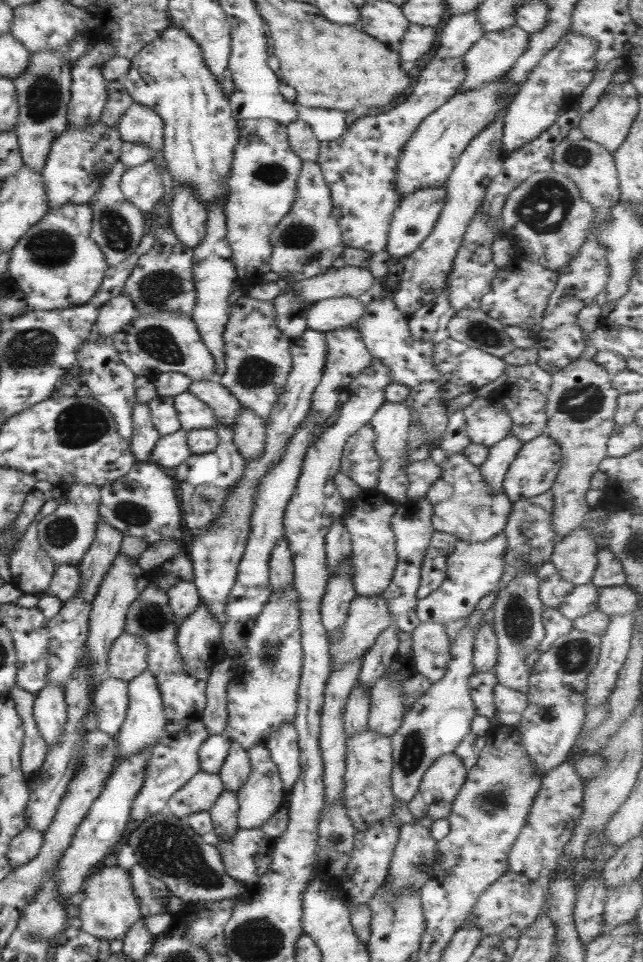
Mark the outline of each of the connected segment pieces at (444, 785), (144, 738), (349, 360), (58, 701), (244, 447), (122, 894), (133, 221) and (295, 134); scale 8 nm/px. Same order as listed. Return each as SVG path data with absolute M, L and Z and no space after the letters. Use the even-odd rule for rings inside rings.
M453 752L440 754L425 770L417 793L407 802L415 819L447 818L455 795L465 782L466 769Z
M147 668L127 683L127 698L126 715L116 734L116 741L118 742L117 761L129 758L129 755L134 755L145 747L153 746L165 734L165 717L162 711L161 695L153 675Z
M345 327L345 329L336 329L323 333L323 342L325 342L325 365L321 369L320 381L314 388L310 409L314 410L315 433L313 433L312 442L327 430L327 418L333 414L337 408L337 395L339 392L347 391L347 385L353 380L361 370L369 367L371 356L367 353L363 345L361 335L356 327Z
M49 682L38 691L34 695L32 715L46 748L52 748L60 739L67 716L63 685Z
M240 406L232 432L233 444L241 458L256 458L262 453L265 427L255 412Z
M99 866L93 873L87 876L81 884L83 900L77 906L79 909L79 930L103 940L122 939L126 930L135 924L141 916L135 896L132 894L129 873L117 866Z
M115 161L109 172L101 179L100 187L95 193L95 201L89 204L92 214L89 238L99 247L108 266L115 266L119 262L124 261L129 254L136 250L141 237L147 231L147 215L135 208L130 202L125 201L118 187L121 175L125 172L125 169L126 166L122 162Z
M296 118L285 127L290 149L302 161L316 162L318 157L319 140L314 137L309 125Z

